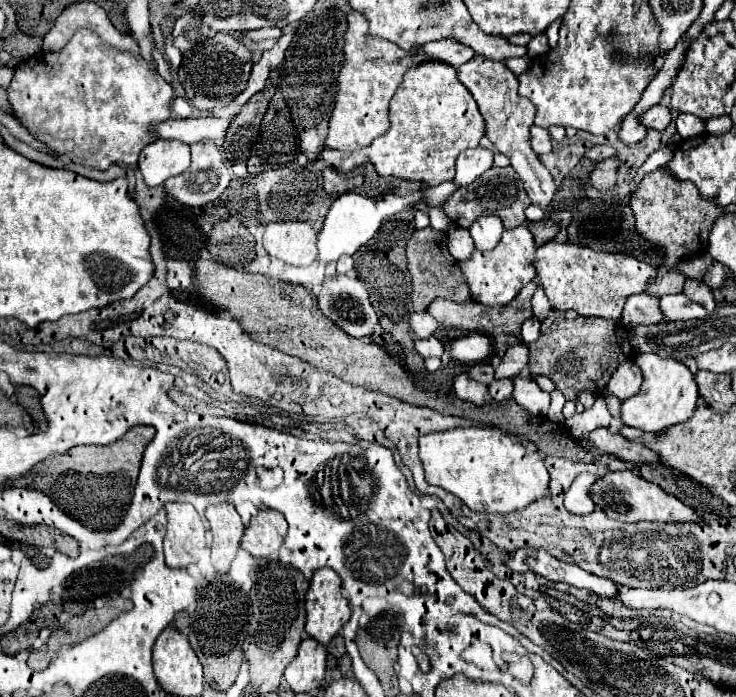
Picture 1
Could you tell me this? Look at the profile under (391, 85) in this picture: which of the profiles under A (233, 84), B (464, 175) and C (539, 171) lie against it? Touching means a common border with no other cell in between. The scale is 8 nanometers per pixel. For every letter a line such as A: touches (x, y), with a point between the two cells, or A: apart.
A: apart
B: apart
C: touches (467, 61)

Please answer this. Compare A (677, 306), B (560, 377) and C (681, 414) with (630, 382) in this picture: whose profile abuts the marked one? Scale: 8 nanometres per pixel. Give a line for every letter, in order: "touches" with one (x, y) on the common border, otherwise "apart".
A: apart
B: touches (615, 371)
C: touches (640, 384)

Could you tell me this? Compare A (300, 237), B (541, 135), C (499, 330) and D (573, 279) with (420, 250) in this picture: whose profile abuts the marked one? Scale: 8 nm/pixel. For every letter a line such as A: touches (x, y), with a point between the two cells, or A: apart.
A: apart
B: apart
C: touches (448, 299)
D: apart

